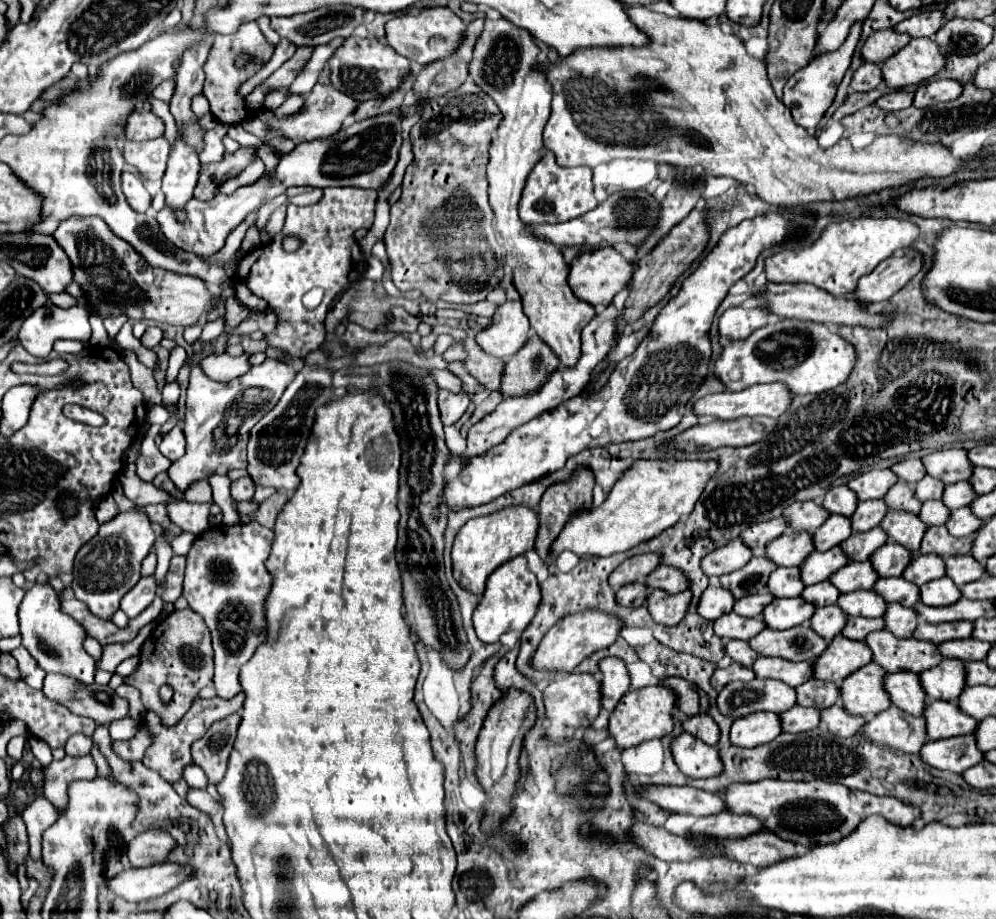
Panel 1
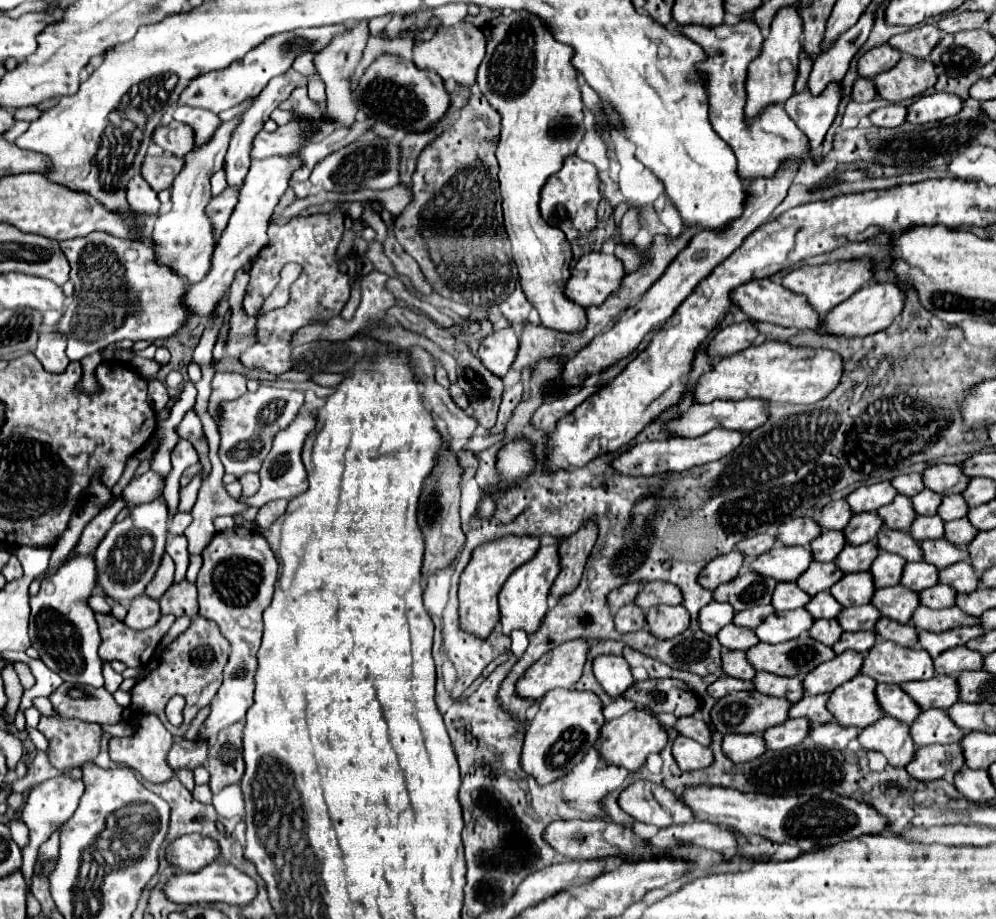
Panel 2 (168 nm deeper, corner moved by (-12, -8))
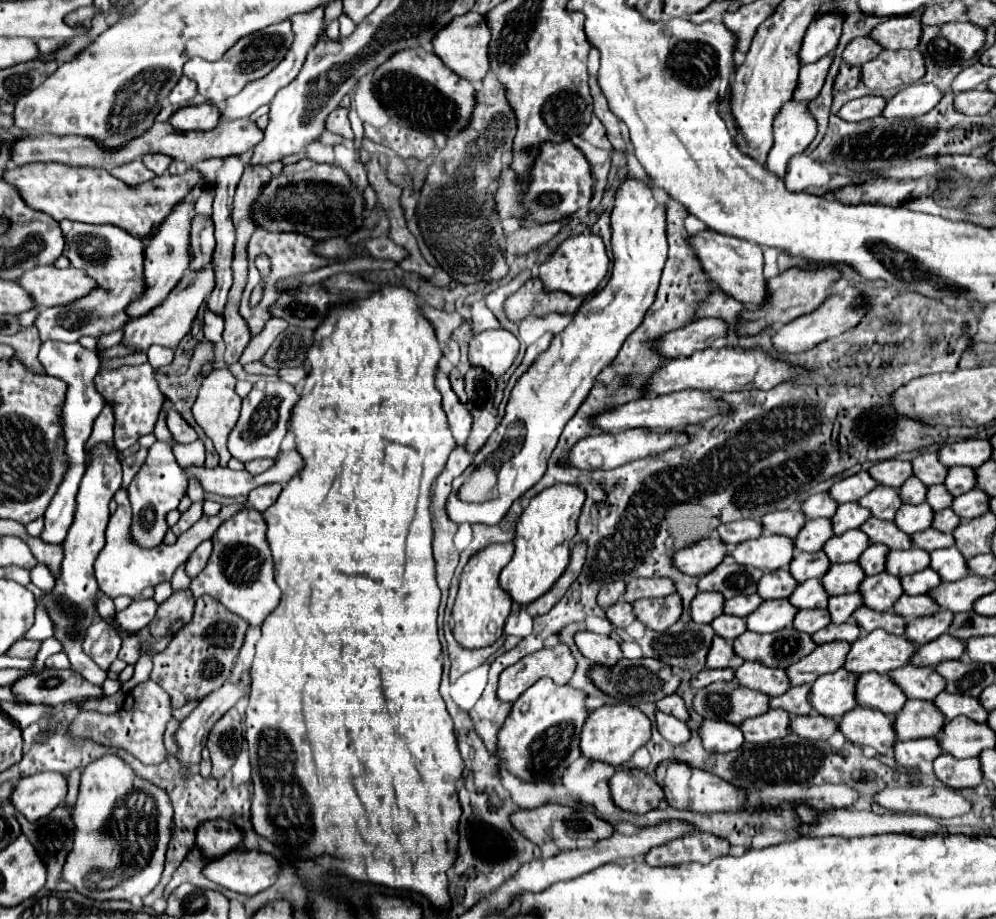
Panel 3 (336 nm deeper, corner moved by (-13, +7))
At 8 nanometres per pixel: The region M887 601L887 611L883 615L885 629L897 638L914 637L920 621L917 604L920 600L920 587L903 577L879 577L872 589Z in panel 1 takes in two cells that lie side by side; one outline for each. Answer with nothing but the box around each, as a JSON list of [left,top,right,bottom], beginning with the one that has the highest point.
[[872,577,922,608],[883,603,920,638]]

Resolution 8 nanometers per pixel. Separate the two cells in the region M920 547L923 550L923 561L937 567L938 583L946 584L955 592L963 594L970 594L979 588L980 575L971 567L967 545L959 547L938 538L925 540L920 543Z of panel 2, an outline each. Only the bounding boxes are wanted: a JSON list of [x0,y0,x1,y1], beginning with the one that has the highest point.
[[920,538,969,570],[938,560,980,594]]

